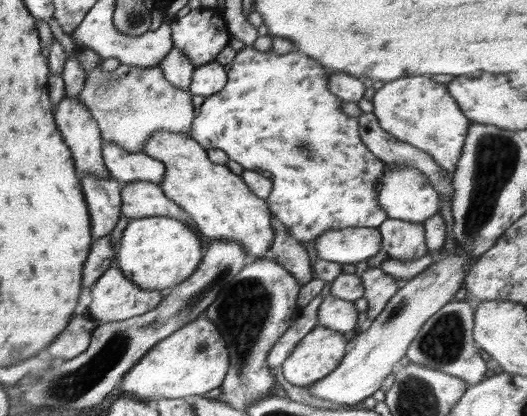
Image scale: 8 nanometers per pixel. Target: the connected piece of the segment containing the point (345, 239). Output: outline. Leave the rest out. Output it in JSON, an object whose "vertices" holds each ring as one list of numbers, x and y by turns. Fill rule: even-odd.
{"vertices":[[351,227,327,230,315,241,317,256,333,263,356,264,375,256,381,248,378,228]]}

